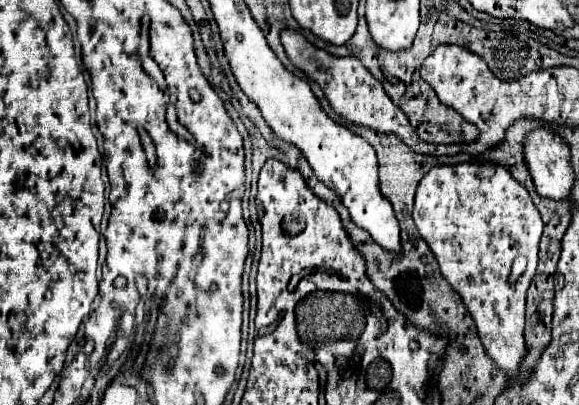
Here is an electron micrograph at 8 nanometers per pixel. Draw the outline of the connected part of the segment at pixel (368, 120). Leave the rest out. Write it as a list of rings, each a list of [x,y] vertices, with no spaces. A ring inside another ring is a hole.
[[[287,27],[283,29],[281,39],[287,39],[283,47],[291,63],[321,85],[331,107],[341,117],[349,119],[351,123],[365,125],[366,128],[384,133],[394,134],[395,129],[411,129],[405,113],[397,105],[393,105],[383,85],[363,67],[363,63],[357,57],[331,57],[327,51],[313,47],[301,33]]]

